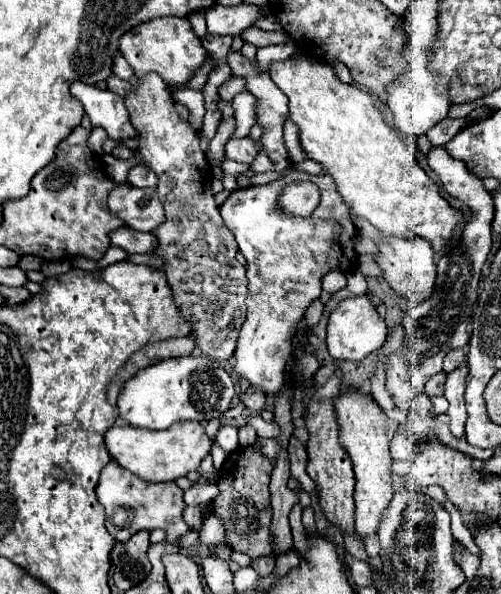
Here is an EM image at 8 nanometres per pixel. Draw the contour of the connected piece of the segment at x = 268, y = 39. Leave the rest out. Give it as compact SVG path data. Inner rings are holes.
M249 27L249 29L245 29L245 31L241 33L241 39L243 39L245 43L255 45L257 49L259 49L259 47L263 47L263 45L275 45L275 43L287 43L287 41L291 41L291 39L289 39L289 35L287 35L287 33L283 33L283 31L265 33L265 31L257 29L257 27Z

